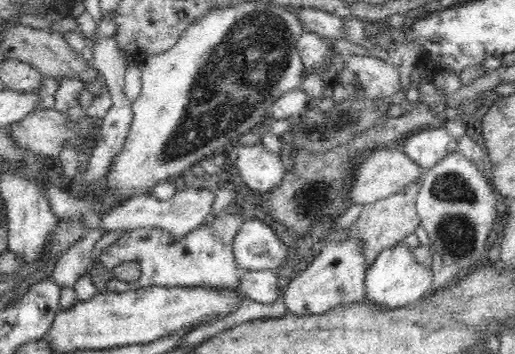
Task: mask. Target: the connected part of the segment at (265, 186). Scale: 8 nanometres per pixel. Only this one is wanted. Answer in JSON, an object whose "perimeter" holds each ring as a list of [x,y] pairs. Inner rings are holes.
{"perimeter":[[[260,142],[254,145],[241,146],[236,152],[237,160],[235,161],[235,166],[248,188],[265,193],[281,183],[285,168],[280,155],[274,154],[274,152],[268,150]]]}

